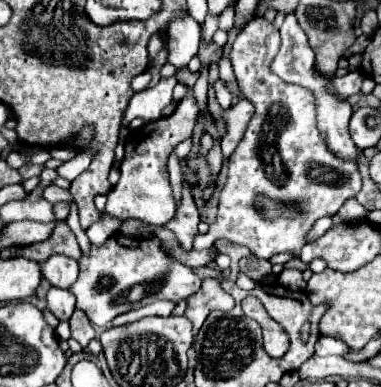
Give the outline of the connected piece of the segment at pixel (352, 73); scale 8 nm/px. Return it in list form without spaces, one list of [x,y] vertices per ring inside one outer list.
[[[349,70],[345,76],[333,76],[331,90],[335,90],[339,98],[349,98],[359,94],[361,82],[363,82],[363,74],[359,70]]]

